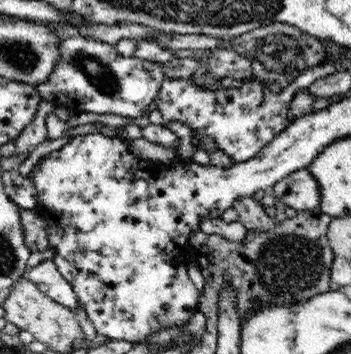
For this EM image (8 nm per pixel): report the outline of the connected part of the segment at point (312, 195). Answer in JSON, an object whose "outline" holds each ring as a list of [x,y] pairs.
{"outline":[[[308,168],[294,171],[281,179],[270,192],[297,212],[320,207],[320,187]]]}

